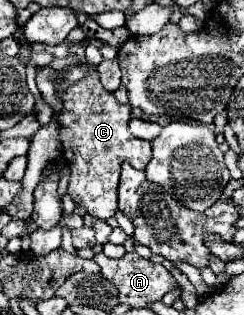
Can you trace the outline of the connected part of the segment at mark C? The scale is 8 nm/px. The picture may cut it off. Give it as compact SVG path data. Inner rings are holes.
M87 72L79 82L65 88L63 110L59 114L59 134L63 144L63 156L71 166L69 196L75 204L83 206L91 216L109 220L117 212L117 184L121 162L133 164L137 170L145 170L153 150L151 142L133 138L129 134L131 106L121 106L113 92L103 90L97 72Z

